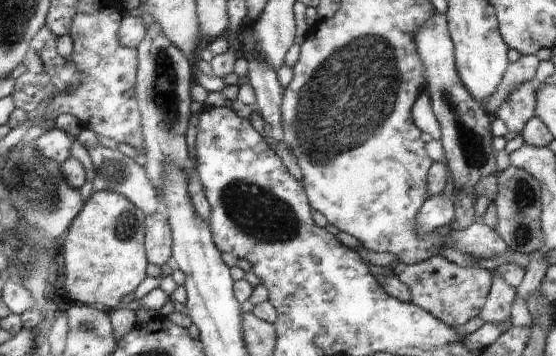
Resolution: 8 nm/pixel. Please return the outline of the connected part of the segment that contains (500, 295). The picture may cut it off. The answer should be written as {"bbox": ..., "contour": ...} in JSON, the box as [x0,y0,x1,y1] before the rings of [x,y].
{"bbox":[477,275,517,330],"contour":[[[493,275],[493,285],[486,302],[477,316],[486,323],[493,323],[506,330],[506,321],[510,320],[511,308],[517,299],[517,289],[512,288],[502,277]]]}

